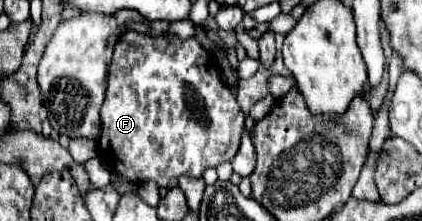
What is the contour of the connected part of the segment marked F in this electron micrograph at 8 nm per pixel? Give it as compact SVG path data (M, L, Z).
M126 32L116 42L114 58L112 58L110 72L108 72L108 92L106 92L106 100L102 104L102 134L100 134L100 140L98 140L98 148L100 148L102 160L108 166L112 166L116 172L120 172L124 178L128 178L130 182L142 184L146 180L156 180L160 188L166 188L172 178L178 178L182 174L190 174L192 178L198 178L198 176L204 174L204 170L216 168L222 162L230 162L240 148L240 136L242 136L242 130L244 130L244 112L240 110L240 106L236 102L236 96L220 80L218 62L194 38L186 40L186 42L178 42L178 46L172 44L170 48L168 48L168 44L166 44L166 48L156 48L156 46L150 46L148 42L150 40L144 34L138 34L138 32Z

